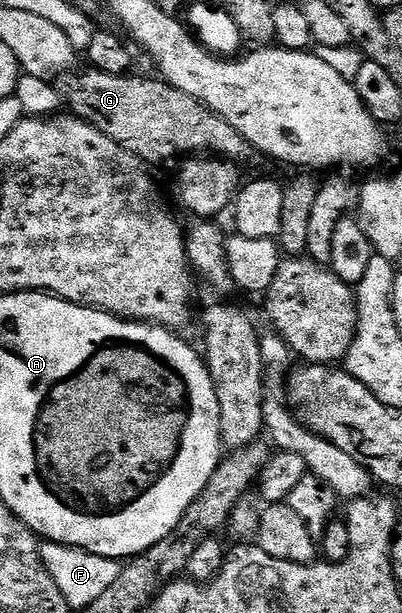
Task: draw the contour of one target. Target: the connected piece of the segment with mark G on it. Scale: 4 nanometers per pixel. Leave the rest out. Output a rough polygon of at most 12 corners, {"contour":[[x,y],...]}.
{"contour":[[71,69],[63,104],[147,165],[249,141],[161,77]]}

